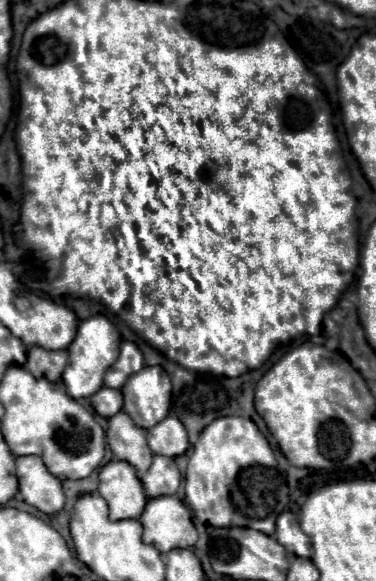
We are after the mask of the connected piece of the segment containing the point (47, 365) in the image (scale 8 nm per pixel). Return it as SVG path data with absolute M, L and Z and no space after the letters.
M32 346L28 350L26 368L34 376L48 376L48 380L58 382L62 372L64 372L66 360L68 360L66 350L44 350L40 346Z

